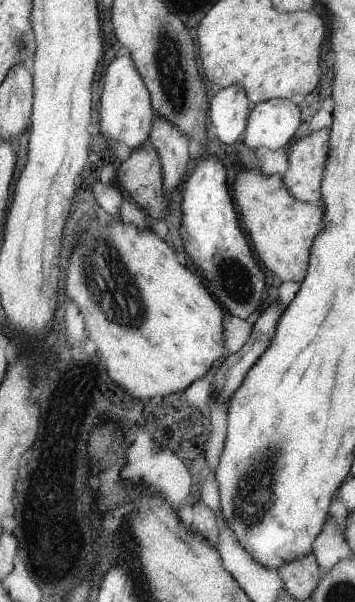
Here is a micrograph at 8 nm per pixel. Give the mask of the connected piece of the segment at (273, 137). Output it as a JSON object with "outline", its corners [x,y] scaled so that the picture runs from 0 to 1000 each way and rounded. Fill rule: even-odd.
{"outline":[[[761,164],[727,171],[701,186],[682,236],[715,249],[732,243],[783,249],[823,233],[845,203],[839,174],[817,166]]]}

